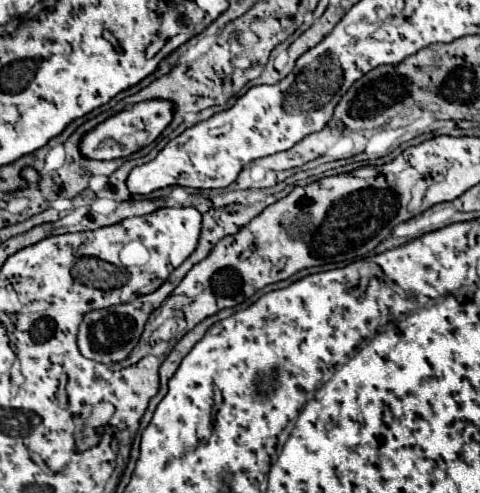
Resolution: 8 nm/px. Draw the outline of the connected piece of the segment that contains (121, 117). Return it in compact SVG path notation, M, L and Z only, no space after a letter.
M149 100L149 102L139 102L129 110L121 110L115 116L107 118L105 122L97 124L93 130L89 130L81 142L79 142L79 152L83 158L89 160L115 160L123 158L129 154L135 154L137 150L149 146L171 122L171 102L163 100Z

